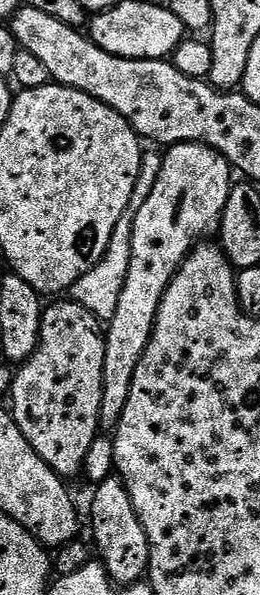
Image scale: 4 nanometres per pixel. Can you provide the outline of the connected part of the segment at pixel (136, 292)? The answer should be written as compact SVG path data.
M186 141L183 145L169 146L162 153L162 166L160 167L160 175L156 179L156 187L152 187L152 195L148 195L144 207L140 207L140 211L136 211L136 219L132 223L132 259L128 263L128 279L124 279L122 290L120 291L120 304L116 306L116 315L112 315L112 319L105 326L104 336L106 338L106 346L104 347L104 383L102 384L102 406L100 407L99 426L103 430L113 431L117 429L120 423L120 415L124 415L124 406L128 403L128 395L132 395L132 375L136 375L136 367L140 367L140 359L144 355L144 351L148 347L148 343L152 339L152 331L156 323L156 315L160 303L164 299L164 291L168 291L168 283L172 283L172 279L178 274L178 268L186 261L186 256L190 254L195 245L199 244L203 239L215 232L218 222L222 219L224 211L224 203L228 203L228 195L230 194L230 186L232 184L232 166L222 154L217 153L211 145L204 145L196 141Z

